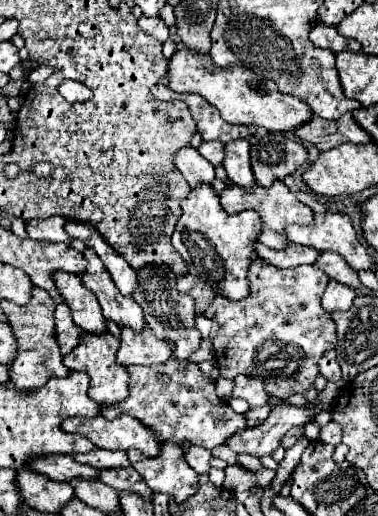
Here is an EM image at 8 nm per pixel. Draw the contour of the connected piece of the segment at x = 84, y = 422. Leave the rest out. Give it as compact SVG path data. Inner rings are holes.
M101 414L95 418L67 418L61 428L65 432L77 432L89 438L97 448L105 450L129 450L137 448L145 456L153 458L161 450L161 442L133 416L119 416L107 420Z

